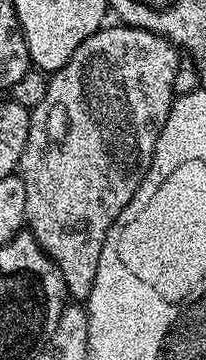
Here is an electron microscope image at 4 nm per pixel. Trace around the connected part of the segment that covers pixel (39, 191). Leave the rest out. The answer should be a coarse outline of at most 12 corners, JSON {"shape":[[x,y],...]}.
{"shape":[[98,29],[18,169],[75,302],[150,170],[180,50]]}

